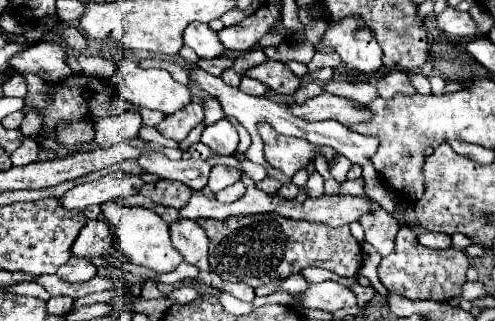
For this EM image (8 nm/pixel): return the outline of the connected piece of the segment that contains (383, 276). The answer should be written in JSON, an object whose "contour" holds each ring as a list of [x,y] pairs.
{"contour":[[[401,226],[395,238],[395,250],[379,262],[379,280],[391,292],[411,300],[437,300],[447,302],[461,296],[463,284],[467,282],[467,256],[463,250],[431,250],[417,242],[413,228]]]}

